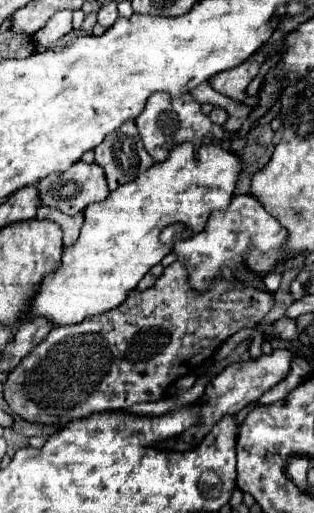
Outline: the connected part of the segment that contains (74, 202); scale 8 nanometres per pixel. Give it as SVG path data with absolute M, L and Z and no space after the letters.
M78 161L74 163L68 171L64 173L50 173L50 177L44 177L42 181L38 181L38 193L40 193L40 201L46 207L54 207L66 215L76 215L82 213L90 203L102 201L108 197L108 185L106 185L106 177L104 177L104 169L98 163L84 163Z

